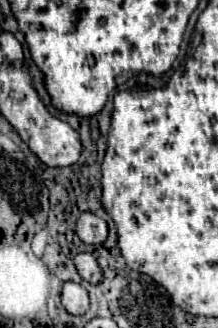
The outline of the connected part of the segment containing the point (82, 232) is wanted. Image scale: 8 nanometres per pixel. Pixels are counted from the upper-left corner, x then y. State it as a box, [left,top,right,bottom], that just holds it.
[77,212,107,244]

